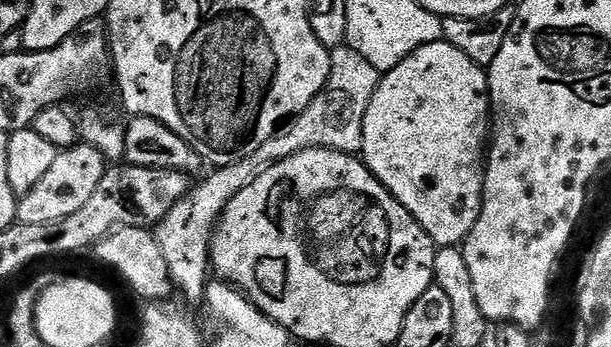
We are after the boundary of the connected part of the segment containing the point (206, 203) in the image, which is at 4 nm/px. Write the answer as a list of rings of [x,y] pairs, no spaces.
[[[348,46],[333,49],[330,54],[328,82],[324,90],[316,94],[308,110],[304,110],[293,120],[287,120],[278,133],[268,138],[255,153],[246,155],[238,162],[213,169],[206,180],[193,185],[184,198],[155,225],[157,244],[168,264],[171,283],[188,301],[201,303],[205,299],[206,285],[210,280],[210,244],[227,202],[240,190],[250,186],[271,164],[290,158],[300,150],[331,148],[349,156],[361,153],[364,114],[368,114],[368,102],[372,102],[372,94],[379,79],[376,66],[370,65],[361,54],[356,54],[356,50]]]

